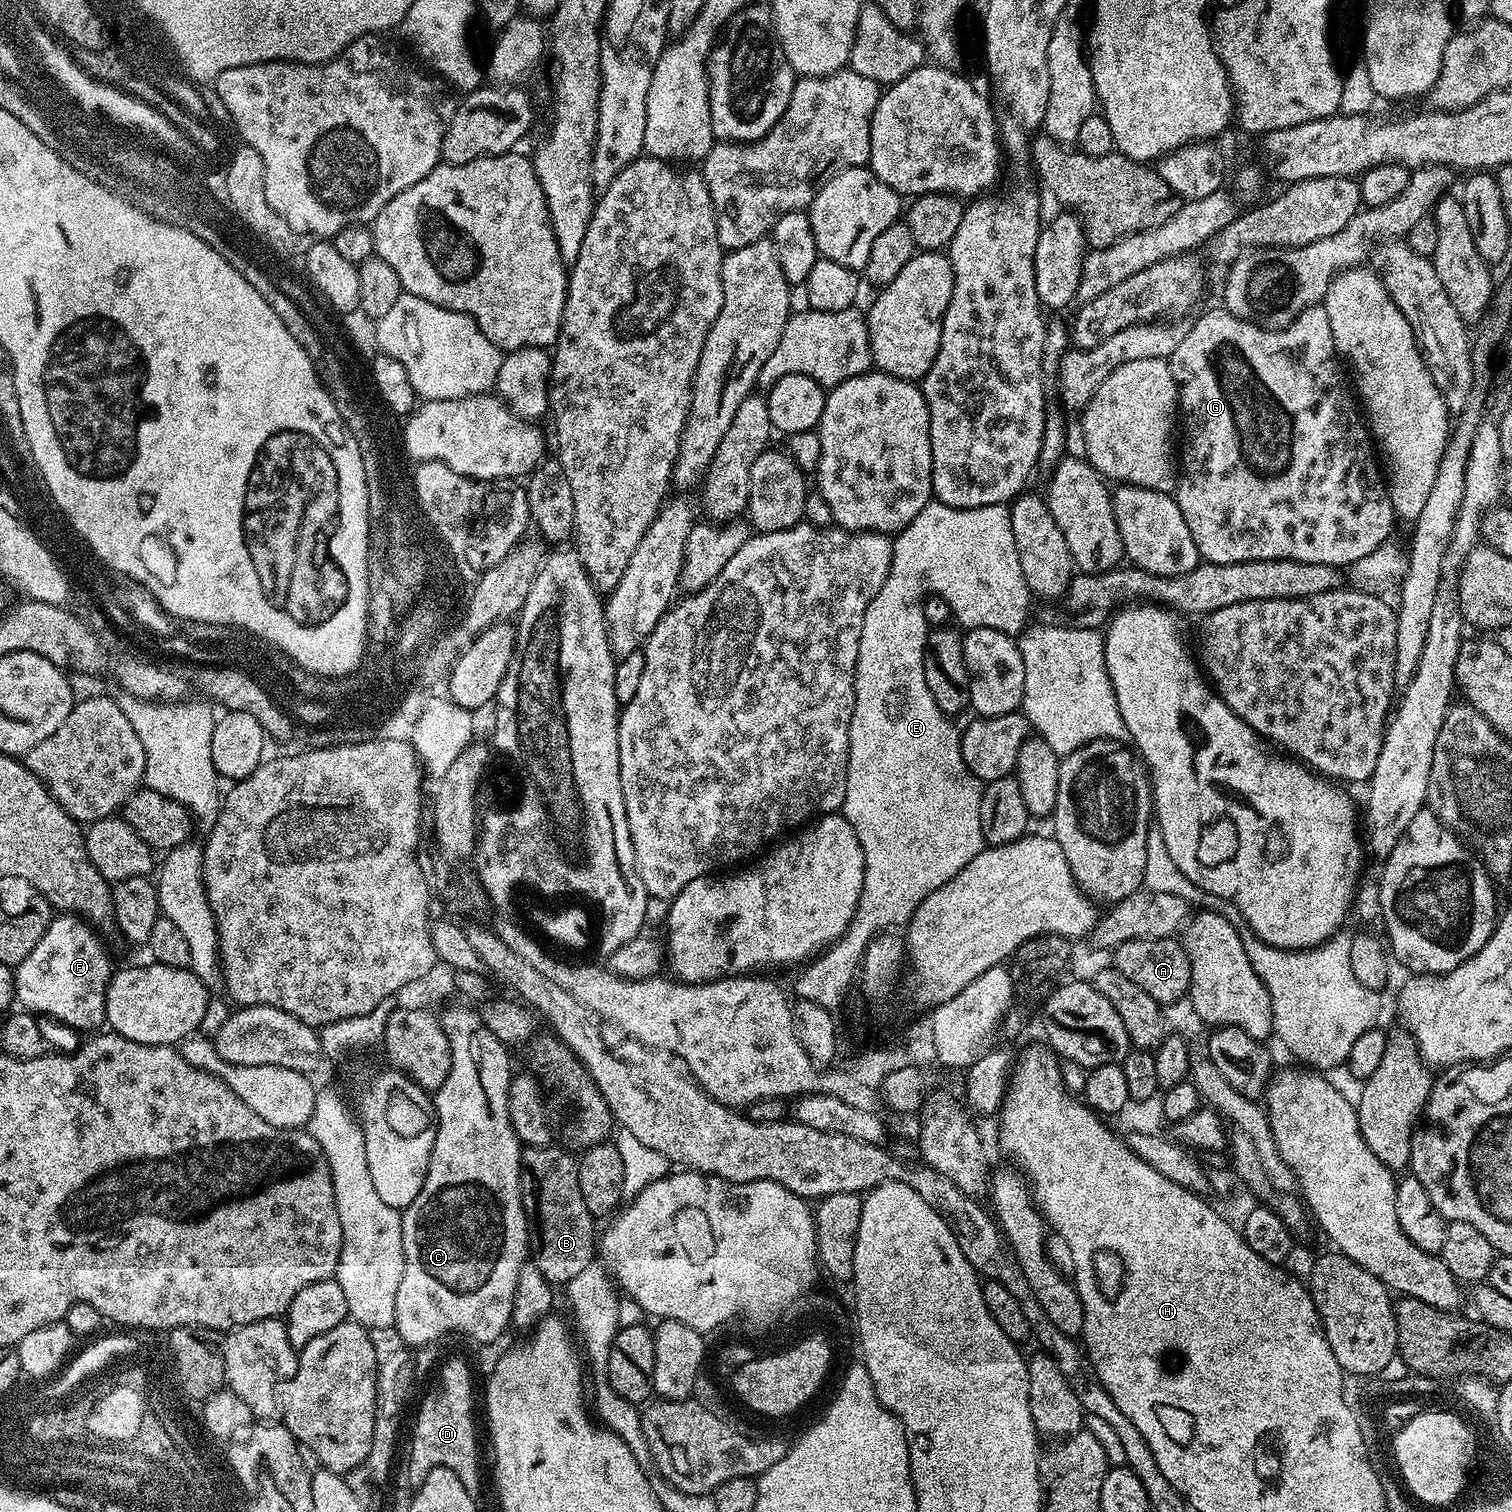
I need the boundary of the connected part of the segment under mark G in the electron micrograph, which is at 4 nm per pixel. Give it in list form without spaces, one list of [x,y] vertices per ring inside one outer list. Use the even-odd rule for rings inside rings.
[[[1323,303],[1302,310],[1295,322],[1284,328],[1262,328],[1258,324],[1253,324],[1251,320],[1238,318],[1223,307],[1217,306],[1213,312],[1198,317],[1193,322],[1192,329],[1189,327],[1185,331],[1178,346],[1172,351],[1170,363],[1178,389],[1182,428],[1184,424],[1184,445],[1181,448],[1179,445],[1178,448],[1178,479],[1174,495],[1182,510],[1182,518],[1186,518],[1186,526],[1190,526],[1194,546],[1198,546],[1201,557],[1207,563],[1297,560],[1322,562],[1343,569],[1358,562],[1358,558],[1366,558],[1366,554],[1378,550],[1378,546],[1382,546],[1393,535],[1392,524],[1395,525],[1397,519],[1388,497],[1388,485],[1382,475],[1377,453],[1374,451],[1370,429],[1358,407],[1358,400],[1350,387],[1349,377],[1342,367],[1342,360],[1334,342],[1334,333],[1330,331],[1330,318],[1326,315]]]

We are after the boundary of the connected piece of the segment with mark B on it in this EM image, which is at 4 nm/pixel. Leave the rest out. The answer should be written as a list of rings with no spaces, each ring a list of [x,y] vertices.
[[[545,1146],[542,1148],[525,1147],[520,1153],[520,1197],[524,1203],[524,1212],[528,1215],[530,1225],[530,1260],[536,1269],[553,1286],[567,1286],[582,1270],[593,1267],[598,1256],[597,1221],[586,1210],[582,1198],[582,1189],[578,1186],[578,1160],[571,1151],[563,1147]]]

